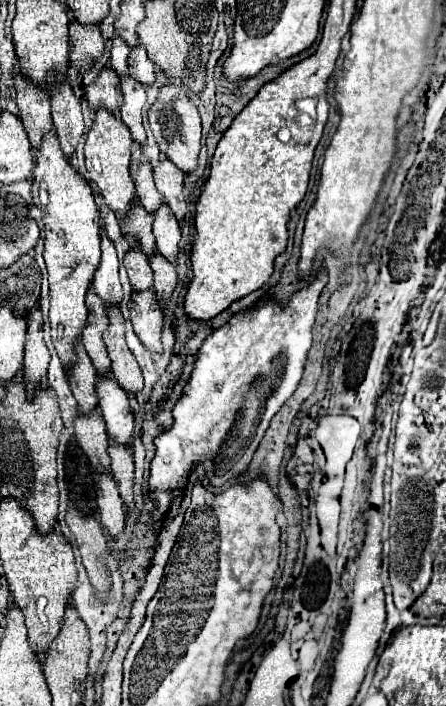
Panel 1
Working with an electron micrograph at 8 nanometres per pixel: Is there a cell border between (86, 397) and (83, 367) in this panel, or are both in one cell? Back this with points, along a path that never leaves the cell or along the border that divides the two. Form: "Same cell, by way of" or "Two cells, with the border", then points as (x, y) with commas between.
Same cell, by way of (87, 382)

